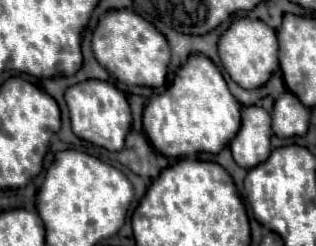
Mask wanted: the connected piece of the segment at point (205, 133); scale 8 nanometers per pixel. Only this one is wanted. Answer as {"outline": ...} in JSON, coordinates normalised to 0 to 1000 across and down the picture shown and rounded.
{"outline":[[[601,228],[538,350],[481,390],[456,439],[456,537],[481,593],[532,634],[570,642],[620,618],[690,626],[759,520],[766,423],[728,382],[696,285],[646,228]]]}

